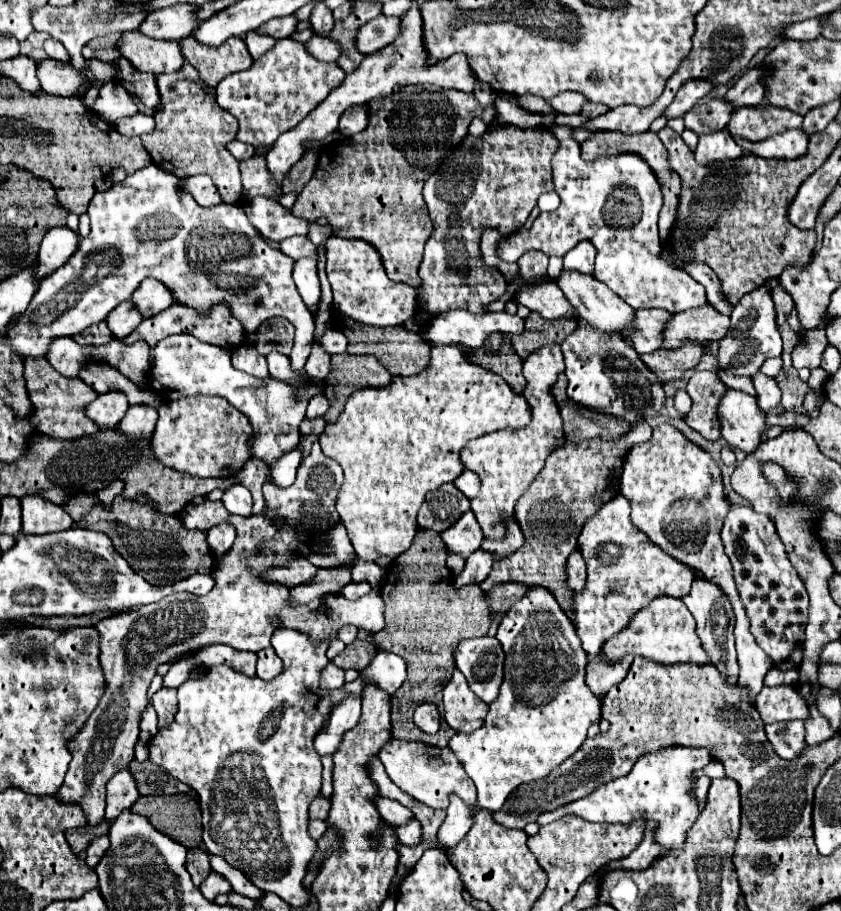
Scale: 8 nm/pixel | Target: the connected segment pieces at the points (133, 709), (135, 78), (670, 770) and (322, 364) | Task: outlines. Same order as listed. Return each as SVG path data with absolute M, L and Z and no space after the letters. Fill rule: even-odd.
M314 442L312 452L302 460L298 478L290 488L278 488L270 483L263 486L266 512L262 516L232 516L222 506L222 502L210 502L202 496L186 504L186 508L180 512L186 528L210 530L220 522L232 522L238 532L236 542L224 556L224 566L216 566L216 586L206 596L194 596L188 592L170 594L156 604L104 618L94 626L100 634L100 664L106 676L106 692L86 724L68 742L72 762L68 766L64 784L54 794L56 800L62 800L64 804L78 804L90 826L96 826L104 820L106 782L118 770L126 768L134 758L134 744L140 732L138 724L148 702L146 692L158 664L170 662L182 652L210 644L226 644L236 650L250 652L268 648L270 636L274 632L268 618L276 612L282 616L282 626L298 628L314 642L324 638L334 640L338 628L344 624L354 624L368 630L370 634L376 634L384 628L384 602L376 588L366 598L356 602L342 600L341 594L328 594L322 598L322 606L312 610L306 606L288 608L289 588L258 580L258 572L266 568L266 564L282 564L286 560L306 556L306 544L310 536L318 536L324 530L330 530L330 526L340 520L336 512L336 496L340 486L342 468L324 456L320 444ZM278 520L282 520L284 526L280 526Z
M116 58L114 64L118 68L116 82L120 82L128 90L128 94L138 96L144 102L144 106L148 106L150 110L156 112L156 108L160 106L156 76L146 74L146 72L138 72L126 58Z
M673 746L662 748L658 752L646 754L634 764L632 772L612 780L610 784L602 784L602 788L596 788L590 796L584 796L582 800L564 804L552 812L544 812L538 816L538 824L550 824L552 820L558 820L558 816L576 814L582 816L588 822L630 822L636 818L644 820L656 820L660 826L656 830L656 842L666 848L682 848L686 840L686 832L690 824L698 818L698 802L688 796L688 790L694 788L694 782L690 780L690 774L694 770L700 770L712 761L710 753L705 748L688 748Z
M318 342L312 346L312 354L306 362L306 372L318 380L324 380L330 374L330 356L320 348Z

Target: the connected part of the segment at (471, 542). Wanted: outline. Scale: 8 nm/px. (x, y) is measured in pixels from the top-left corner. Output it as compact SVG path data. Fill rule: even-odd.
M466 512L466 516L442 532L440 538L449 554L460 554L466 559L480 547L484 535L474 512Z

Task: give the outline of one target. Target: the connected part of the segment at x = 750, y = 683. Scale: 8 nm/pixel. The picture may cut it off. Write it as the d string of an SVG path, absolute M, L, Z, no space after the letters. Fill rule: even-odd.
M660 424L654 428L652 438L644 444L636 444L626 454L626 464L622 472L622 494L632 506L632 524L642 530L656 546L660 546L672 558L692 566L702 572L706 580L716 584L724 596L728 596L734 610L734 636L740 662L738 686L748 690L750 704L756 704L756 696L762 690L766 672L770 670L770 660L750 634L750 620L746 616L744 604L734 584L730 558L724 554L724 544L720 538L722 522L730 510L724 494L722 472L714 458L684 438L680 430L670 424Z

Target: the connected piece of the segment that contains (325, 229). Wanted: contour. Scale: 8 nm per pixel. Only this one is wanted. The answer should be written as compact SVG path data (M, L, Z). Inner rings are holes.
M312 223L309 227L307 237L315 245L319 246L324 243L332 232L330 226L320 226L316 223Z

